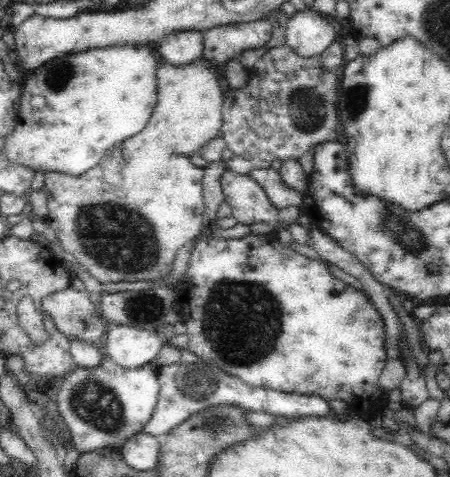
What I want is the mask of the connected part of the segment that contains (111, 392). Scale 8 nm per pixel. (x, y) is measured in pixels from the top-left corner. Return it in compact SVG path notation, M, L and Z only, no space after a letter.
M108 356L102 358L100 366L86 368L77 366L63 377L61 389L58 392L57 404L61 418L64 418L66 427L70 430L72 444L74 444L74 455L95 451L106 447L120 447L126 444L136 433L142 433L144 424L150 420L156 402L160 394L160 383L156 368L150 363L140 368L122 368Z

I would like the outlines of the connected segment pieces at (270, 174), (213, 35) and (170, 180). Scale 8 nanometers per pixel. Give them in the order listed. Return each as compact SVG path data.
M276 165L268 168L253 168L249 175L264 189L271 204L282 210L289 206L298 207L302 210L306 200L305 194L297 192L296 189L286 185Z
M267 17L254 20L252 22L224 24L218 25L214 28L204 30L204 48L202 52L202 60L207 62L209 66L216 72L216 77L220 81L220 89L222 93L226 93L231 87L226 79L225 66L233 59L239 59L242 50L258 49L264 46L272 36L273 26Z
M160 142L146 148L142 164L124 160L121 144L118 143L82 176L74 178L59 172L44 172L48 197L46 222L56 232L63 249L72 254L94 280L102 284L138 280L152 282L171 274L176 252L204 232L203 178L204 168L192 164L186 154L173 155L160 146Z

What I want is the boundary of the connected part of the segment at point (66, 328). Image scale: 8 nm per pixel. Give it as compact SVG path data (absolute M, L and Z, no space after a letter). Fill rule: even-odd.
M68 287L52 292L44 297L42 310L52 318L56 330L68 339L100 342L102 334L107 332L106 323L86 289L78 291Z

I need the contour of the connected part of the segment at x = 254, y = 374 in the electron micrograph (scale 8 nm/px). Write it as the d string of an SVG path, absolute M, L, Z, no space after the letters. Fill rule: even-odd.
M250 233L242 238L228 239L213 238L207 235L200 237L196 241L191 252L188 270L178 286L179 293L176 295L176 310L182 317L181 322L187 328L185 334L190 339L188 340L187 349L204 362L212 362L215 367L220 367L224 372L237 376L250 386L271 388L282 392L296 392L308 396L318 395L328 401L344 400L352 413L366 421L368 418L380 414L384 404L389 404L388 393L384 393L380 388L380 375L385 367L387 358L385 345L387 328L384 319L367 293L334 277L328 270L326 261L310 259L308 256L296 253L289 245L280 243L275 235L266 236ZM254 256L263 259L264 264L252 267L250 259Z

